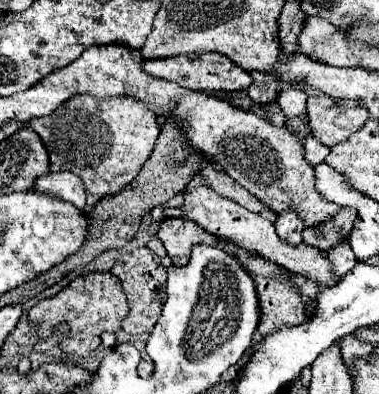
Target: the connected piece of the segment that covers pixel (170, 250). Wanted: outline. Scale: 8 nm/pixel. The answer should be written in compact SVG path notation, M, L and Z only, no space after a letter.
M167 218L161 224L157 236L165 244L167 256L173 260L173 266L187 266L191 258L191 248L195 244L217 244L217 238L213 234L207 234L201 226L183 218Z

